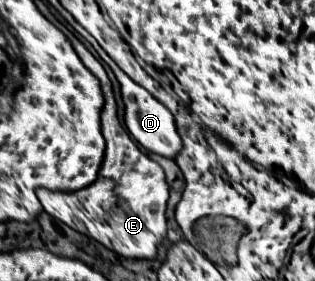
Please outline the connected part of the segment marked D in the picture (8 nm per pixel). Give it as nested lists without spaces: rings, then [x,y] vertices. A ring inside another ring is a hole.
[[[121,70],[121,76],[115,76],[115,78],[121,84],[121,96],[125,102],[125,126],[131,138],[135,138],[137,144],[143,146],[147,152],[155,152],[165,158],[175,158],[181,148],[181,138],[175,128],[175,120],[171,112],[159,100],[155,100],[145,88],[135,84],[123,70]]]

